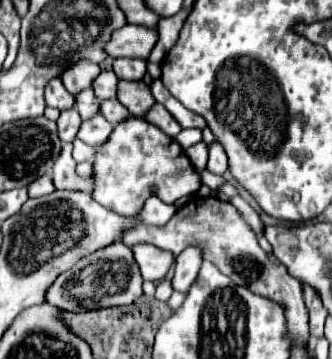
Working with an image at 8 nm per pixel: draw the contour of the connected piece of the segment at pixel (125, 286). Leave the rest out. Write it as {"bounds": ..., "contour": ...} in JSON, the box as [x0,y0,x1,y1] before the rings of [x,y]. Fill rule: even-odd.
{"bounds":[45,243,143,313],"contour":[[[113,243],[89,257],[83,257],[73,265],[69,271],[61,273],[57,281],[49,287],[45,301],[61,311],[85,313],[89,309],[105,309],[105,307],[119,307],[131,305],[143,295],[143,277],[137,269],[137,261],[133,261],[133,251],[123,243]]]}

